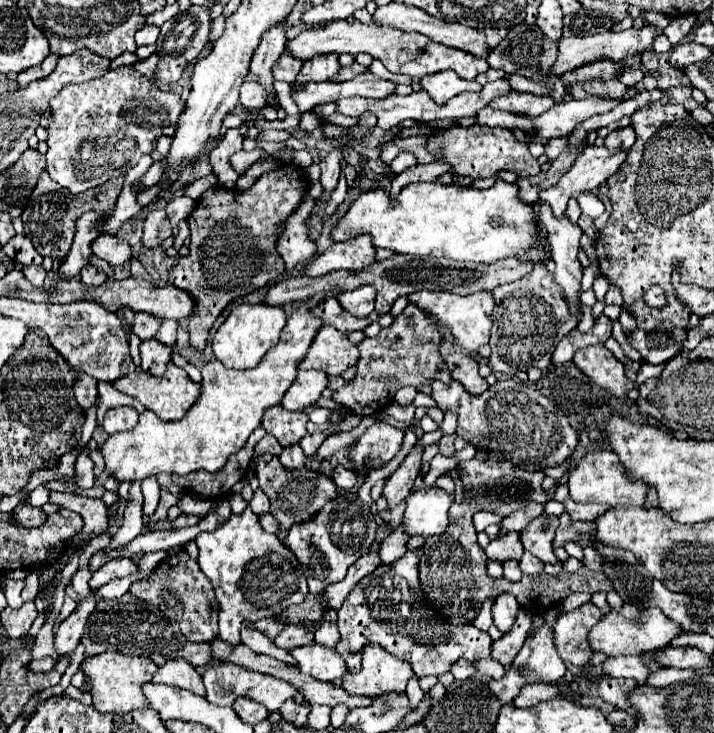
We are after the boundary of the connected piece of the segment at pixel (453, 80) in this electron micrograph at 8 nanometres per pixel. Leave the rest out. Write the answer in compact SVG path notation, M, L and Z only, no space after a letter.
M442 71L442 73L420 77L420 87L438 105L444 105L448 99L452 99L464 91L480 91L482 89L482 85L478 85L476 81L458 79L458 75L454 75L454 71Z

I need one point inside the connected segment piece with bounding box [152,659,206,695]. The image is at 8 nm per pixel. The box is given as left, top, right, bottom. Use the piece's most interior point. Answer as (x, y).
(179, 673)

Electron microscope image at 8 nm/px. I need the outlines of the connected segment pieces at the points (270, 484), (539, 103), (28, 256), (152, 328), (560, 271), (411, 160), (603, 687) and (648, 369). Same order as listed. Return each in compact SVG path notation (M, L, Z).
M272 453L256 455L254 469L256 469L256 477L260 481L260 489L268 495L268 499L272 503L270 513L278 519L278 523L282 523L282 527L280 527L282 535L286 535L286 527L290 527L290 523L300 523L300 521L310 519L310 515L314 515L314 511L318 511L318 507L322 507L322 503L326 503L326 499L334 499L334 495L336 495L336 485L332 483L330 477L324 477L308 467L302 467L302 473L286 471L284 467L280 467L278 457Z
M514 89L508 95L490 101L490 107L494 109L504 109L504 111L522 113L522 115L540 115L548 111L552 105L554 101L550 97L540 97L534 93L520 93Z
M14 235L6 245L4 245L4 253L14 259L16 263L28 267L28 265L40 265L42 263L42 255L34 249L34 245L30 243L30 239L26 239L26 235Z
M136 313L136 317L134 317L134 333L140 339L154 337L156 331L160 329L160 325L162 325L162 319L158 319L150 313Z
M542 203L540 207L540 221L546 227L548 239L550 239L550 249L552 249L552 259L556 263L556 283L564 291L564 299L568 303L568 309L572 315L580 315L580 281L584 267L578 261L578 247L580 247L580 237L582 229L578 225L572 225L568 217L554 217L550 207Z
M400 153L392 163L390 163L390 171L392 173L400 173L400 171L404 171L404 169L408 169L408 167L414 167L416 165L416 157L412 155L412 153Z
M602 675L598 681L598 695L606 701L616 705L616 709L624 709L628 715L634 715L630 703L626 703L626 691L634 689L638 683L634 679L616 679L610 675Z
M644 363L644 365L640 367L640 371L638 371L638 383L644 383L644 381L650 379L650 377L658 377L658 375L662 373L662 367L664 367L664 365Z

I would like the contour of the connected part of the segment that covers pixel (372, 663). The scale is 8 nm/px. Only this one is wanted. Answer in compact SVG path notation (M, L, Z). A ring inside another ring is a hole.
M368 643L362 651L362 669L358 673L348 671L342 677L342 689L350 695L382 695L386 691L404 691L412 667L406 661L394 659L382 647Z

